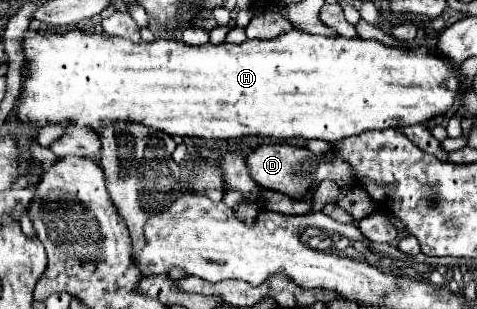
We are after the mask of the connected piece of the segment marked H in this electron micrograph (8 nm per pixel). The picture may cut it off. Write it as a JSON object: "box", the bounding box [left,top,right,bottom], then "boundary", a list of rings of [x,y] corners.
{"box":[16,28,460,140],"boundary":[[[78,28],[68,30],[64,34],[54,30],[26,30],[22,40],[22,54],[24,54],[24,86],[20,92],[20,98],[16,102],[16,120],[24,126],[78,126],[78,128],[92,128],[96,134],[100,134],[100,128],[106,128],[108,124],[116,122],[134,122],[144,124],[148,128],[156,128],[168,136],[196,136],[196,138],[208,138],[208,140],[228,140],[228,138],[244,138],[244,136],[270,136],[278,140],[286,138],[318,138],[318,140],[344,140],[354,134],[362,134],[366,130],[384,130],[384,128],[400,128],[400,126],[412,126],[422,124],[438,114],[446,114],[450,106],[454,104],[454,98],[460,94],[460,82],[458,72],[450,68],[444,58],[436,52],[428,52],[426,48],[390,48],[376,40],[350,40],[350,38],[328,38],[318,34],[308,34],[300,30],[290,30],[286,34],[280,34],[272,40],[246,40],[242,44],[202,44],[202,46],[190,46],[182,40],[152,40],[152,42],[132,42],[118,36],[106,36],[106,34],[88,34]]]}

